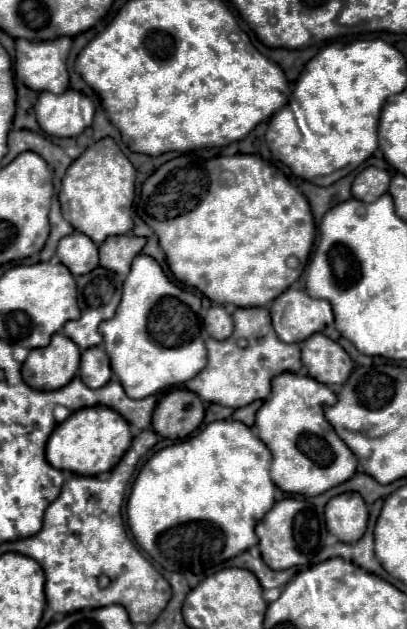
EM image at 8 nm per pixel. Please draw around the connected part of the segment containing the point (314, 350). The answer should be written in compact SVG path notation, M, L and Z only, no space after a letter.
M315 333L301 343L301 359L309 375L325 385L345 383L353 371L353 361L345 349L323 333Z

